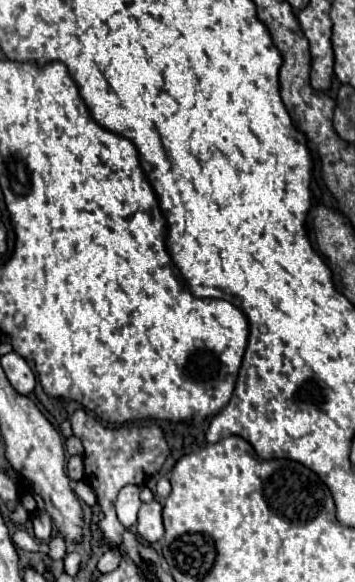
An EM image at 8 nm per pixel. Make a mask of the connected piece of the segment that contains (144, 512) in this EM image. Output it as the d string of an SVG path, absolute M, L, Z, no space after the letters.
M157 499L143 503L139 509L139 523L137 523L137 533L149 541L155 543L163 537L163 507Z

